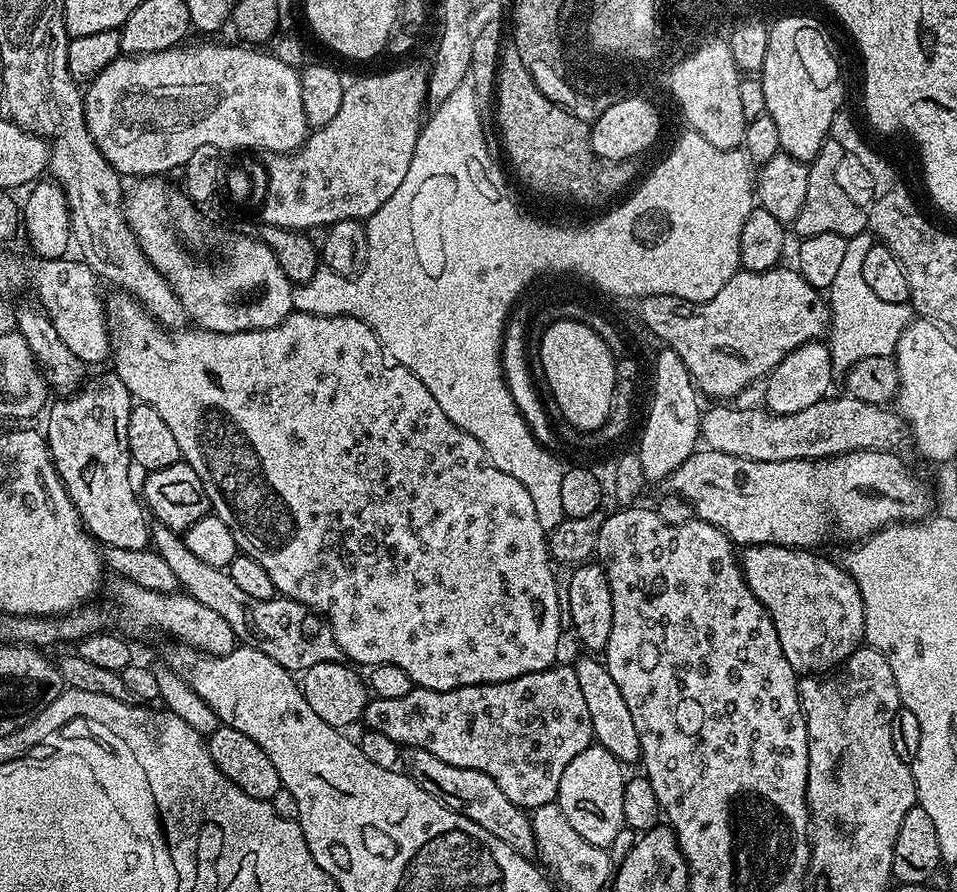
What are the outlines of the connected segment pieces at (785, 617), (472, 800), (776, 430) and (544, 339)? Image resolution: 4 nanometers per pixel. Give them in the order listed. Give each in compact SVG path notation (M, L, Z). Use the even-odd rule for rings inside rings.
M752 544L745 547L744 554L742 552L742 567L745 582L748 583L750 590L757 596L758 602L765 607L770 614L770 618L774 622L774 630L778 630L778 642L782 642L782 654L786 658L786 662L790 662L790 666L797 674L828 674L840 667L844 663L844 659L850 654L854 654L856 648L861 647L865 643L864 638L864 603L862 602L862 594L858 590L858 586L854 582L854 578L848 573L847 568L836 564L832 560L827 560L824 556L816 556L815 551L807 548L787 548L786 546L778 546L777 544Z
M407 747L402 754L402 764L412 779L446 807L477 822L478 826L494 834L494 838L502 838L502 842L506 842L510 850L529 858L536 856L536 839L531 817L510 802L488 774L478 770L467 770L466 767L452 766L421 748Z
M841 394L814 402L807 410L798 414L775 415L767 410L755 412L752 408L728 408L732 406L712 406L700 417L700 438L705 449L738 458L750 458L758 462L786 462L787 460L826 460L829 456L845 456L848 452L869 452L870 450L899 449L906 436L904 417L899 411L888 406L862 402L858 398Z
M554 319L540 336L538 364L550 382L563 423L578 433L598 431L611 414L618 360L606 342L581 319Z

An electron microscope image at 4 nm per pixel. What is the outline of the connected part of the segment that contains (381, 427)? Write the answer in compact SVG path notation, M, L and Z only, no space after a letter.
M116 290L111 294L112 297L109 295L105 299L104 314L108 317L110 364L117 378L124 383L133 401L154 406L154 410L158 410L158 414L164 419L166 426L170 426L170 430L174 433L174 438L178 442L178 450L183 463L189 464L194 470L194 474L198 474L198 478L202 478L202 486L208 495L211 511L218 518L222 518L222 522L226 522L226 526L230 526L230 534L234 534L237 549L243 555L254 558L254 562L259 562L266 569L266 574L270 574L270 582L274 582L277 593L283 599L305 604L312 611L319 612L328 621L328 625L332 627L334 642L338 642L341 653L345 657L349 656L347 659L353 665L389 664L390 666L400 667L409 676L415 687L445 692L462 686L506 682L527 672L545 672L546 669L553 667L557 663L556 655L560 652L562 592L561 589L560 592L556 589L556 576L552 573L554 564L548 555L546 530L542 526L542 522L538 522L538 514L534 510L534 502L530 499L530 493L526 491L526 486L522 486L522 482L518 482L518 478L510 478L510 474L506 474L506 470L498 470L498 466L494 466L494 462L488 457L486 450L473 436L466 434L466 430L454 426L454 422L450 422L450 418L446 418L446 414L442 414L442 406L438 406L438 402L434 402L434 394L430 394L430 390L426 390L426 386L422 386L422 382L418 382L418 378L413 372L406 370L406 366L395 363L390 359L382 346L382 342L376 337L374 330L370 330L370 326L366 326L366 322L362 322L353 316L315 316L314 314L294 310L281 324L270 326L266 330L250 330L249 332L235 332L234 334L205 332L203 330L195 330L196 332L188 332L189 330L172 331L164 329L127 292Z

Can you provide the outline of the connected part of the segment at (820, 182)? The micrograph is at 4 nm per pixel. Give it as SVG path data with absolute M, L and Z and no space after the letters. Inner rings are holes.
M825 140L822 150L808 164L808 181L806 182L806 202L802 202L802 210L794 221L797 237L803 238L814 234L838 234L849 238L869 231L868 213L865 205L859 204L846 189L840 185L836 171L840 163L846 160L844 147L837 140Z

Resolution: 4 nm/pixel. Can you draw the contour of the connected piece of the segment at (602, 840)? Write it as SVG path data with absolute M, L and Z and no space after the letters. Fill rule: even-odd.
M593 746L582 750L566 770L562 770L562 782L558 786L556 800L562 814L566 814L566 822L599 848L608 848L616 840L620 828L625 827L622 814L622 794L626 779L625 765L610 750Z

